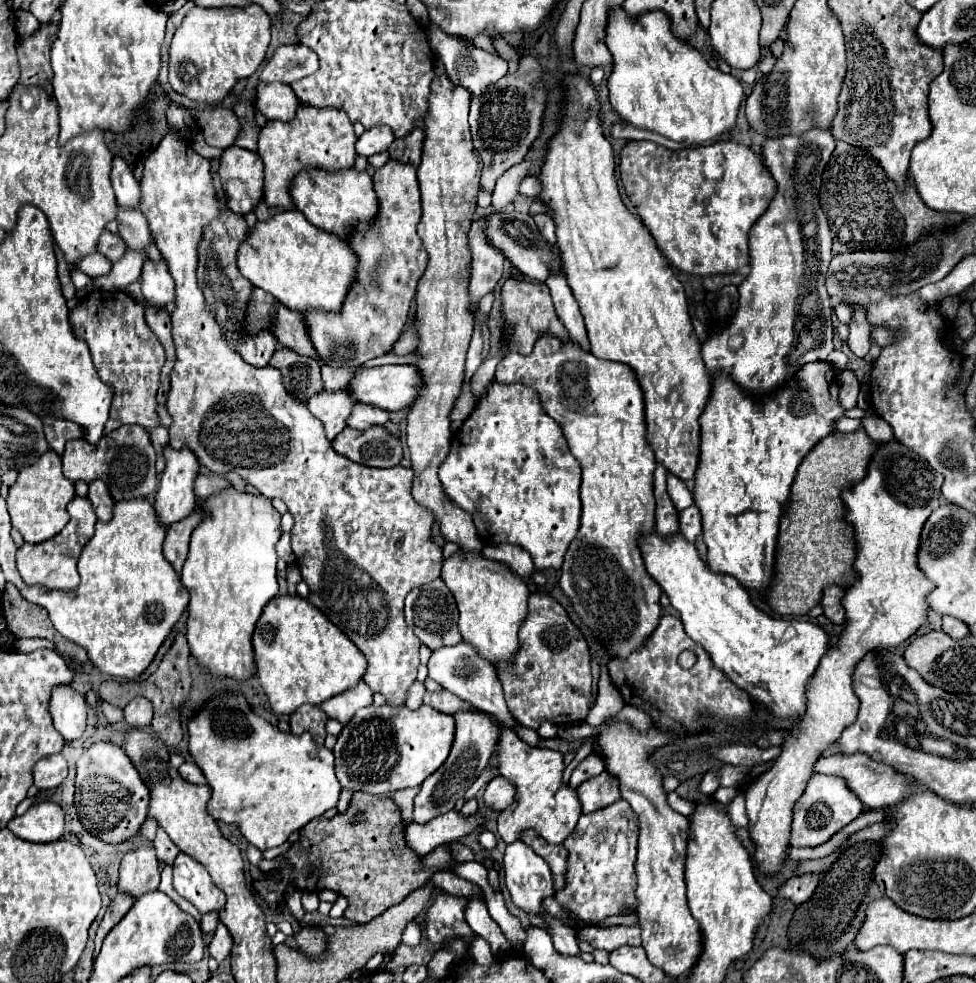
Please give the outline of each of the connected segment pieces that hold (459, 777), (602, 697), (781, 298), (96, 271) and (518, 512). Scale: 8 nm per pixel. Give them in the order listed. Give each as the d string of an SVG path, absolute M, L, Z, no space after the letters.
M467 706L467 708L463 708L455 714L455 724L457 724L455 742L451 746L449 758L443 762L441 770L433 772L421 784L421 790L415 798L415 810L413 810L413 820L415 822L429 822L437 814L443 814L445 810L451 810L455 806L455 800L471 788L471 784L479 778L481 770L487 766L489 758L497 750L499 728L483 712L475 710L473 706Z
M604 664L601 669L601 680L599 680L597 704L589 710L585 722L595 728L595 726L603 724L607 718L615 716L623 708L625 708L625 700L623 700L621 692L617 690L617 686L611 684L611 678L609 678L607 672L607 664Z
M809 128L805 134L787 134L787 136L779 136L779 138L767 138L763 144L761 144L761 158L763 158L763 166L769 170L769 174L773 176L775 184L777 184L777 192L769 204L769 208L761 214L761 218L753 224L753 228L749 230L749 256L751 256L751 262L749 262L749 274L747 278L739 284L739 310L737 314L731 318L729 326L721 332L721 334L713 334L701 348L701 356L703 356L703 362L707 366L707 370L723 370L727 372L731 378L743 389L748 391L767 391L782 382L783 380L789 380L793 378L793 374L805 364L805 362L811 362L811 360L827 360L829 352L833 350L833 322L831 322L831 314L833 314L833 308L829 304L829 294L827 294L827 288L825 288L825 274L827 274L827 268L829 268L829 262L833 258L833 252L831 252L831 230L829 230L829 222L827 222L827 216L825 212L821 210L819 206L819 188L821 188L821 174L831 158L831 152L835 150L835 138L831 134L831 130L823 130L823 128Z
M93 252L93 256L85 256L85 258L77 264L77 268L79 268L81 272L85 272L87 276L97 278L97 276L105 276L105 274L111 272L111 262L109 262L103 254Z
M493 382L463 428L453 434L451 452L439 470L439 478L447 496L473 516L483 544L517 544L531 554L535 570L561 568L563 556L581 526L581 468L567 446L561 426L543 410L533 388L519 382L509 386Z

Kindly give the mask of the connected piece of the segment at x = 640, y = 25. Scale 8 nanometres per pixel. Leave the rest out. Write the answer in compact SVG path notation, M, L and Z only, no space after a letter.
M611 6L605 34L605 44L613 56L613 70L607 78L609 100L625 122L653 130L675 142L689 144L711 140L725 130L735 128L735 118L743 100L743 86L739 78L711 68L699 50L689 46L685 40L679 40L671 32L671 18L663 10L649 10L633 18L623 10L623 6Z

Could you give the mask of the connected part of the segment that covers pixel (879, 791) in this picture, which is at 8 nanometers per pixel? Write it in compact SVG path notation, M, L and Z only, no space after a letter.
M837 752L837 754L825 756L825 758L821 758L817 762L815 770L821 772L821 774L833 774L833 776L843 778L847 782L847 786L851 788L851 792L863 802L863 806L867 810L891 806L891 804L907 798L909 792L911 792L911 784L907 780L907 776L901 776L891 766L875 762L865 752L853 752L853 754L841 754L841 752Z

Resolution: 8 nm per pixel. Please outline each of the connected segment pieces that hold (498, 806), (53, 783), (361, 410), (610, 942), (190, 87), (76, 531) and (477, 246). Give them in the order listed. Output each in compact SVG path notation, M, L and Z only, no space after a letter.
M497 776L493 778L487 788L485 788L485 794L483 794L483 800L487 806L491 806L493 810L501 812L505 810L507 806L511 806L513 798L515 798L515 788L513 788L513 782L509 782L507 778L503 776Z
M51 754L33 766L33 780L39 790L57 788L67 778L67 762L61 754Z
M355 404L349 418L347 418L347 428L367 430L371 426L383 426L387 422L387 418L389 418L389 414L385 410L381 410L381 408Z
M611 926L611 928L579 928L579 936L591 946L601 950L615 950L619 946L641 946L641 928L639 926Z
M257 6L245 8L191 8L185 22L177 28L171 42L169 58L169 84L171 88L193 100L195 104L217 104L221 102L237 80L251 76L261 62L271 40L271 18Z
M75 496L67 504L67 512L70 516L69 524L57 536L41 544L23 544L17 550L17 570L27 586L31 584L43 584L47 588L77 588L79 586L77 560L83 546L93 538L97 516L93 512L89 498L81 498L81 496Z
M473 222L471 230L469 230L469 246L473 252L473 264L471 264L471 284L469 284L469 292L471 292L471 308L475 310L477 302L495 288L495 284L501 280L503 276L503 262L505 258L501 258L501 254L497 254L497 250L489 248L489 242L485 242L485 238L481 238L481 222Z

